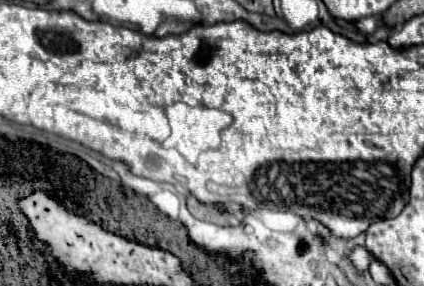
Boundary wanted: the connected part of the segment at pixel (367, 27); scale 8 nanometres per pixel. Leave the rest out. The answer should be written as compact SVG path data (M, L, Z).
M363 18L353 22L353 26L363 34L373 34L373 30L379 26L379 18Z

